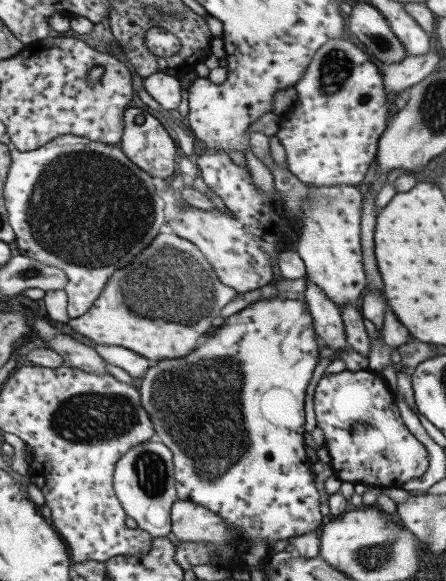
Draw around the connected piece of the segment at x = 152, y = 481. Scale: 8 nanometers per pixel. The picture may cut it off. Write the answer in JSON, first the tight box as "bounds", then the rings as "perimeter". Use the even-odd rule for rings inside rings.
{"bounds":[114,439,178,538],"perimeter":[[[154,439],[130,448],[116,464],[114,489],[127,515],[153,538],[165,538],[174,532],[172,510],[178,503],[174,452],[163,441]]]}

